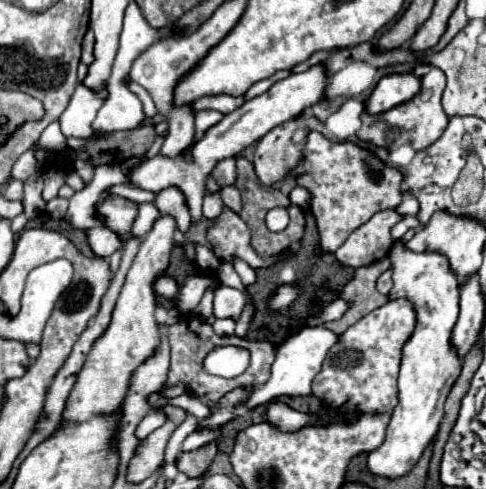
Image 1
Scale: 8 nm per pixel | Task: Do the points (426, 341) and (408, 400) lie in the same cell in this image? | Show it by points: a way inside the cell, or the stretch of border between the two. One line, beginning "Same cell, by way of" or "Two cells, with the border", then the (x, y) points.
Same cell, by way of (416, 388)

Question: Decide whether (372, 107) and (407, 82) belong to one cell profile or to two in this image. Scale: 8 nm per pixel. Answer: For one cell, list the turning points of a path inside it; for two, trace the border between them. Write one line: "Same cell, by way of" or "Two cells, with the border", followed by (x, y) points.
Same cell, by way of (390, 86)

